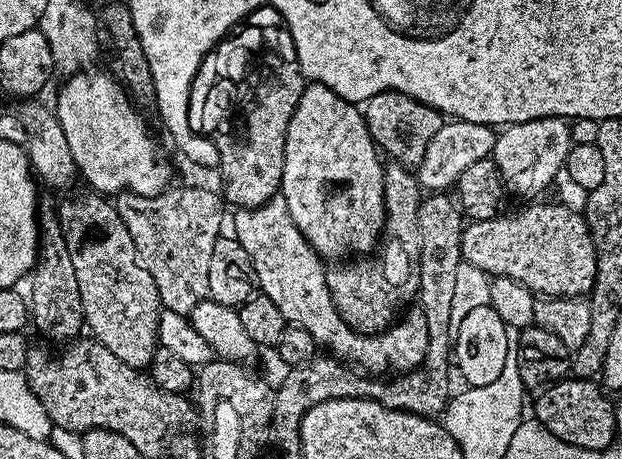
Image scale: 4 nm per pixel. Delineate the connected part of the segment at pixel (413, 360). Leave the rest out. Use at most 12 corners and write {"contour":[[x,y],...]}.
{"contour":[[277,195],[235,209],[262,296],[288,326],[371,375],[423,364],[408,308],[383,332],[339,317],[324,262]]}

